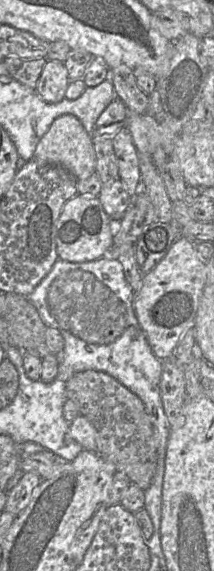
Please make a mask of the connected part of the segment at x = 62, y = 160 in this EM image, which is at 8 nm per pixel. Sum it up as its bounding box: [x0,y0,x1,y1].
[33,114,96,180]

